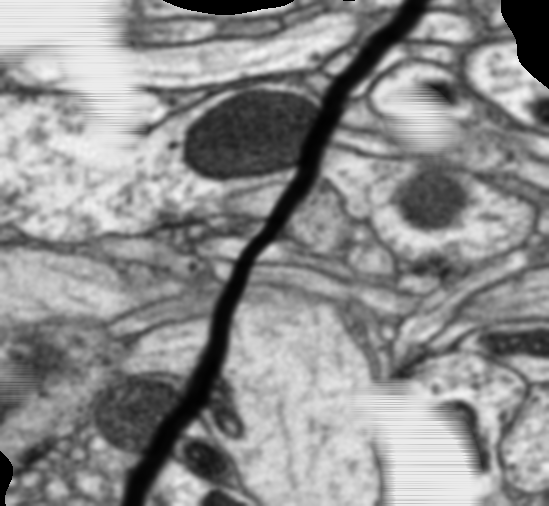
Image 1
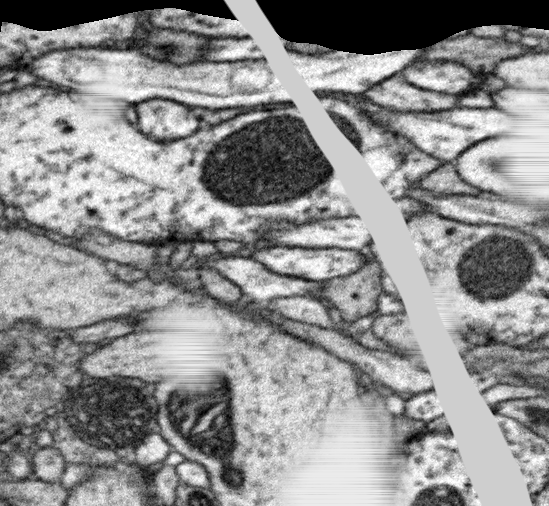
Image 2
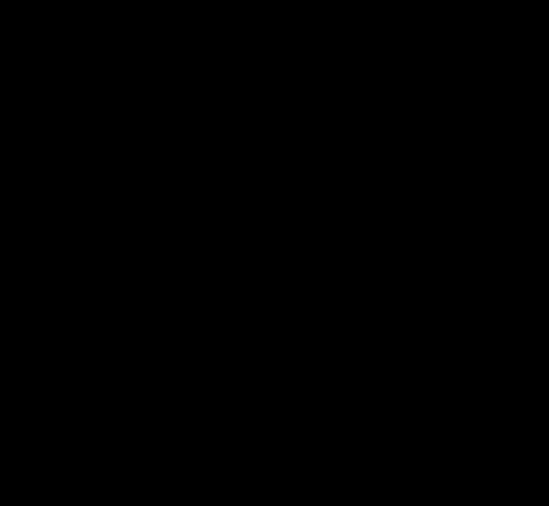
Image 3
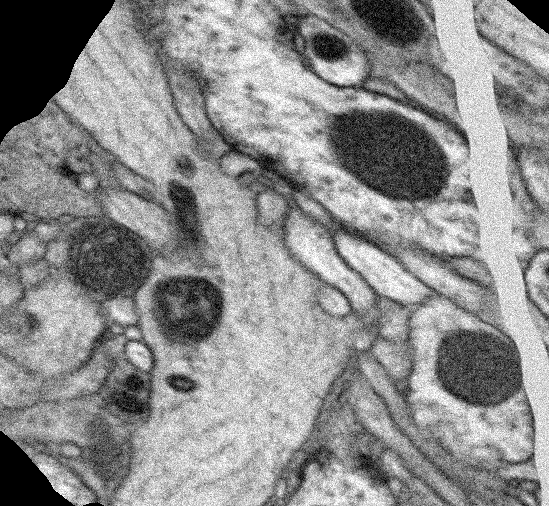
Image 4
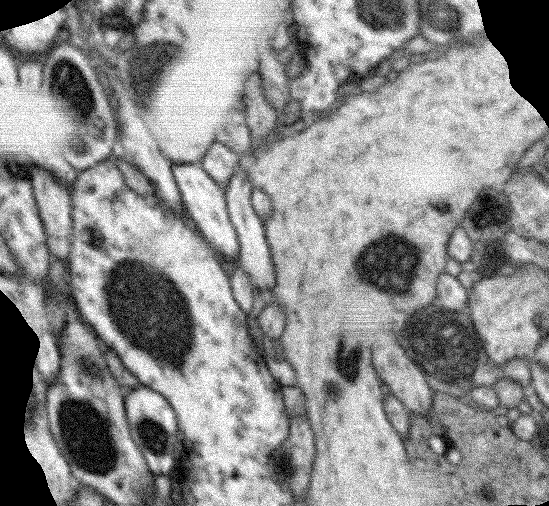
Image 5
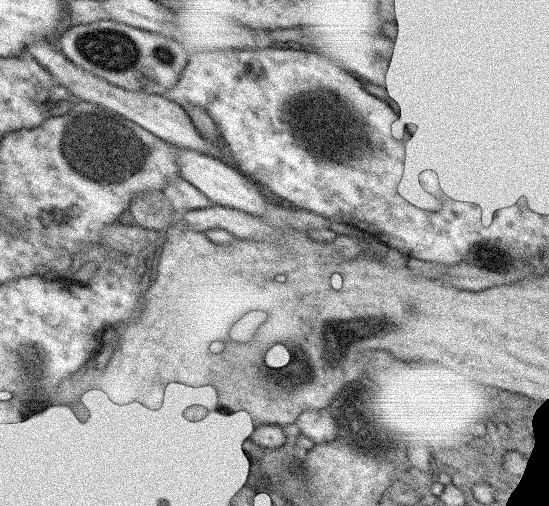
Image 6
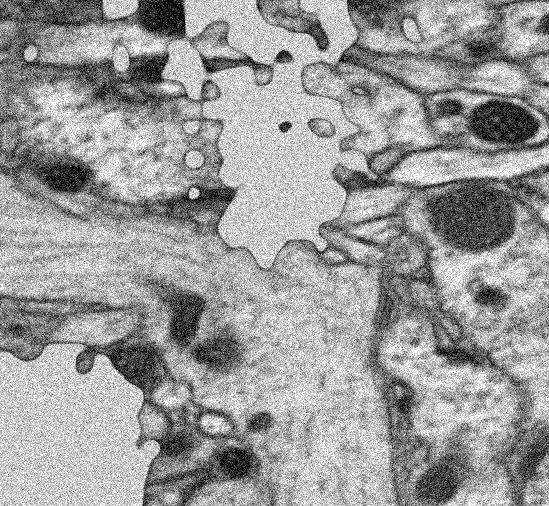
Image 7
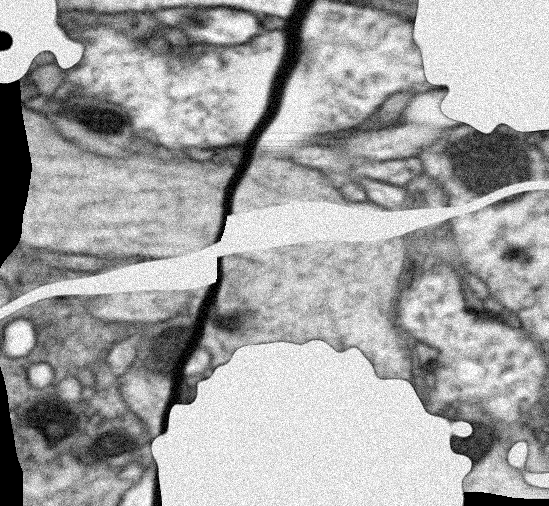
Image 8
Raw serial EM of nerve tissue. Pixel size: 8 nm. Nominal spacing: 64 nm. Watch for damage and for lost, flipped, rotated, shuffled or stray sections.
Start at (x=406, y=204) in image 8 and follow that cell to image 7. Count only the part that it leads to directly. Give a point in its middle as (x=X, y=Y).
(x=360, y=252)

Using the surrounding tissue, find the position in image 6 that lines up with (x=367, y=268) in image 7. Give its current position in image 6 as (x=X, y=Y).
(x=182, y=233)

